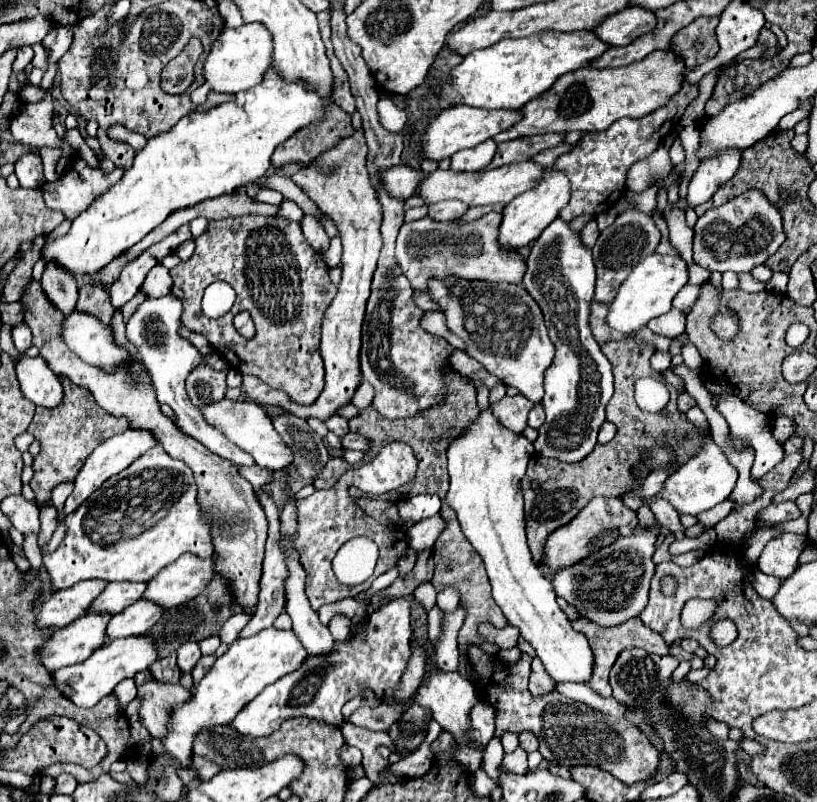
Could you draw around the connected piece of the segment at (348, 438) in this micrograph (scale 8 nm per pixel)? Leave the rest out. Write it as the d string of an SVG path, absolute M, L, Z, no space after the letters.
M352 431L346 433L344 437L340 437L342 449L360 449L366 451L366 439L362 439L362 435L354 435Z

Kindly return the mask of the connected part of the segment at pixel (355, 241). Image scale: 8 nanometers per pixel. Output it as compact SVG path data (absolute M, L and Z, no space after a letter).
M360 129L360 131L354 131L354 135L338 141L338 145L334 145L330 151L324 151L322 155L318 155L310 163L310 167L304 167L292 175L292 181L320 207L322 213L330 215L330 219L336 223L340 231L340 239L344 245L342 281L338 285L338 295L332 299L322 319L320 353L322 353L324 367L326 367L326 385L320 397L316 399L316 403L308 407L296 405L292 409L292 399L286 393L264 385L258 377L244 375L242 391L248 395L248 399L252 399L258 405L274 405L288 413L294 413L296 417L316 417L316 419L326 421L332 415L336 415L340 407L352 401L354 391L362 383L362 371L360 371L360 359L358 359L360 329L364 321L366 301L370 295L374 267L382 249L382 237L380 237L382 205L378 203L378 195L366 171L366 151L368 147Z

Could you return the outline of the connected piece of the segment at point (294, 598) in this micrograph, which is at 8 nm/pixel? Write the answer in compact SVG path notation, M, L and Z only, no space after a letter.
M288 547L284 551L284 557L290 569L290 577L286 579L286 613L292 617L294 633L308 655L330 655L334 651L336 639L332 637L328 627L320 623L316 611L306 599L306 573L298 563L298 555L294 555L294 549Z

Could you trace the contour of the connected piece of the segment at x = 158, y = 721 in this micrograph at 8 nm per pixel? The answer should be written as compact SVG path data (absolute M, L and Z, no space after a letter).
M148 681L138 687L138 697L142 699L138 715L142 725L150 731L150 735L164 737L166 735L166 719L174 703L190 699L190 691L182 685L170 685L160 681Z

